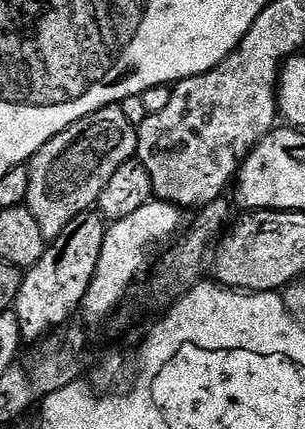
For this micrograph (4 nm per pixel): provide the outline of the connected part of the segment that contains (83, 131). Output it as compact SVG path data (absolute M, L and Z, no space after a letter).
M121 105L104 106L59 132L27 165L31 184L25 197L29 211L39 223L39 232L52 240L75 220L75 216L90 213L96 207L107 180L115 176L123 164L134 161L137 153L137 127L123 114Z

